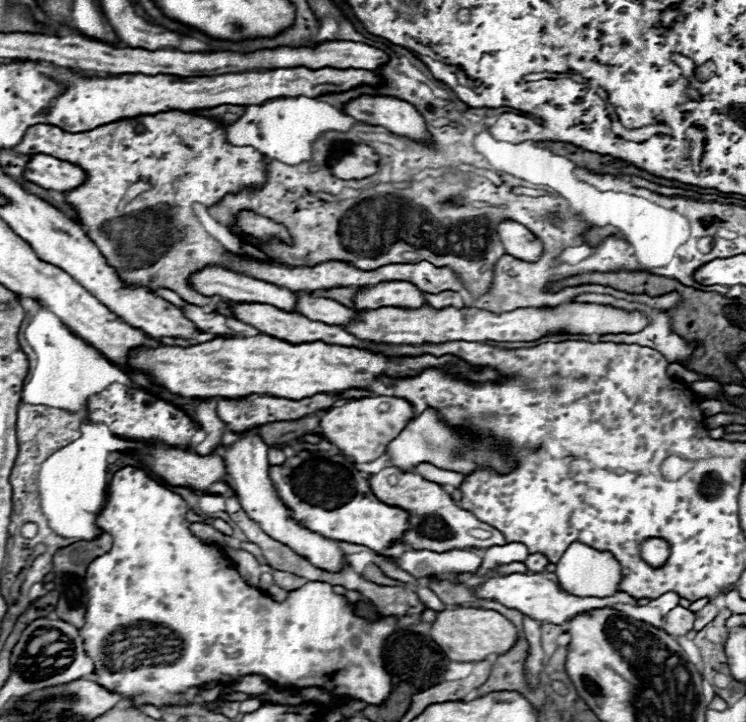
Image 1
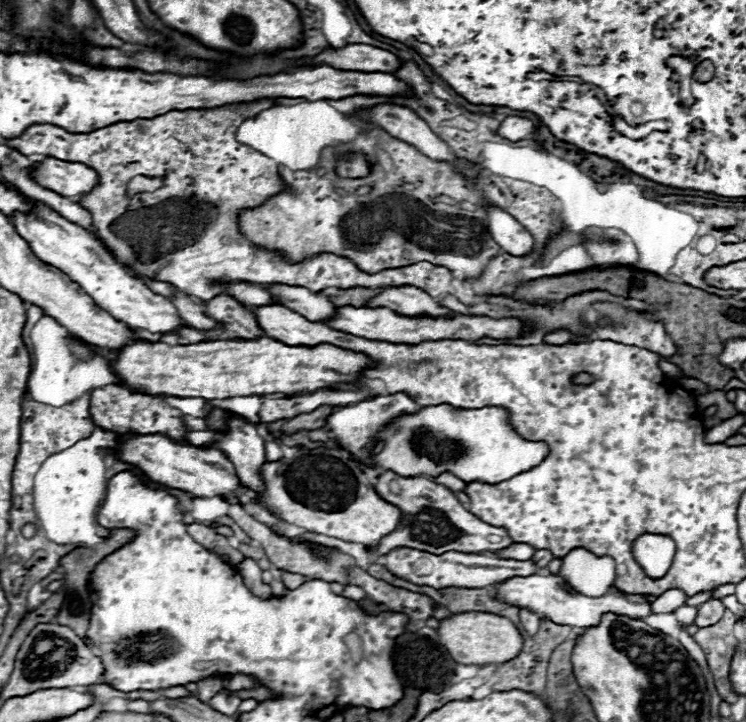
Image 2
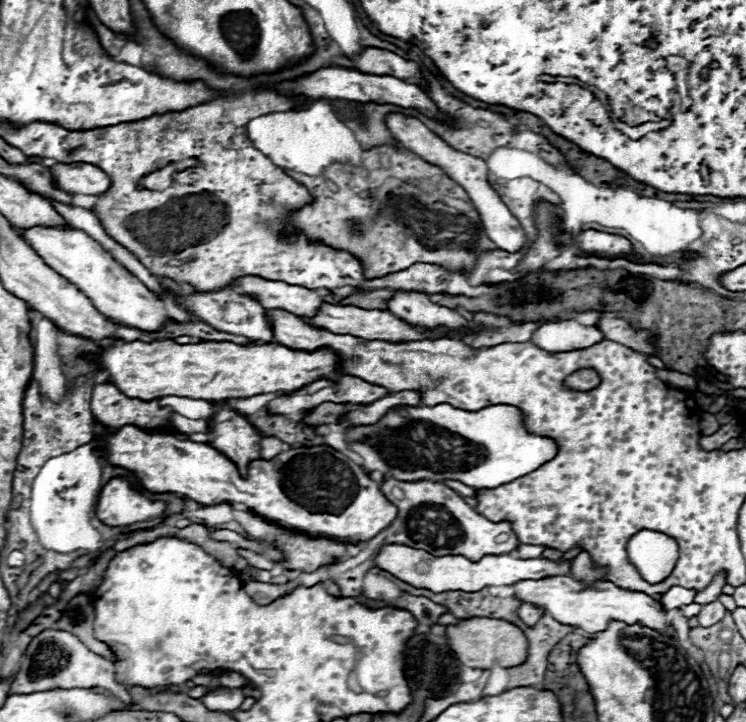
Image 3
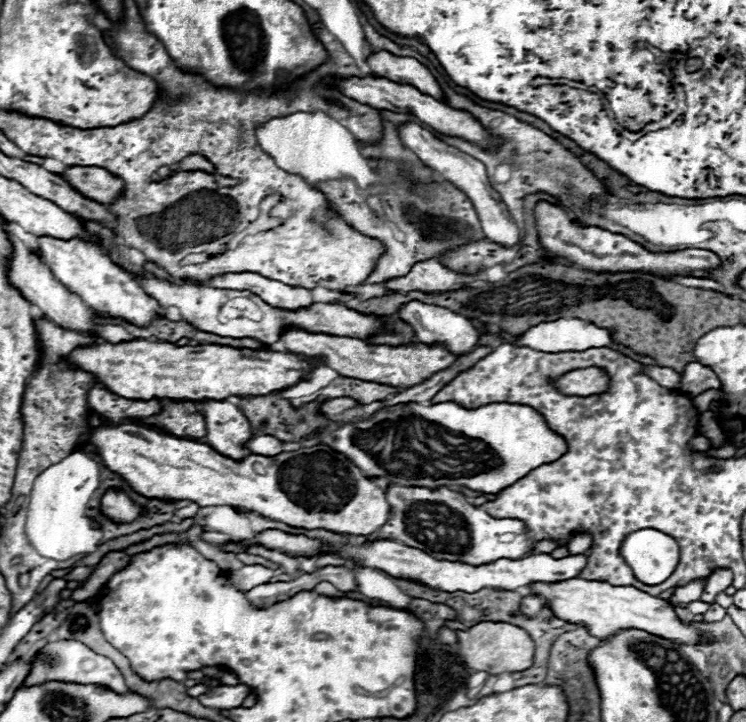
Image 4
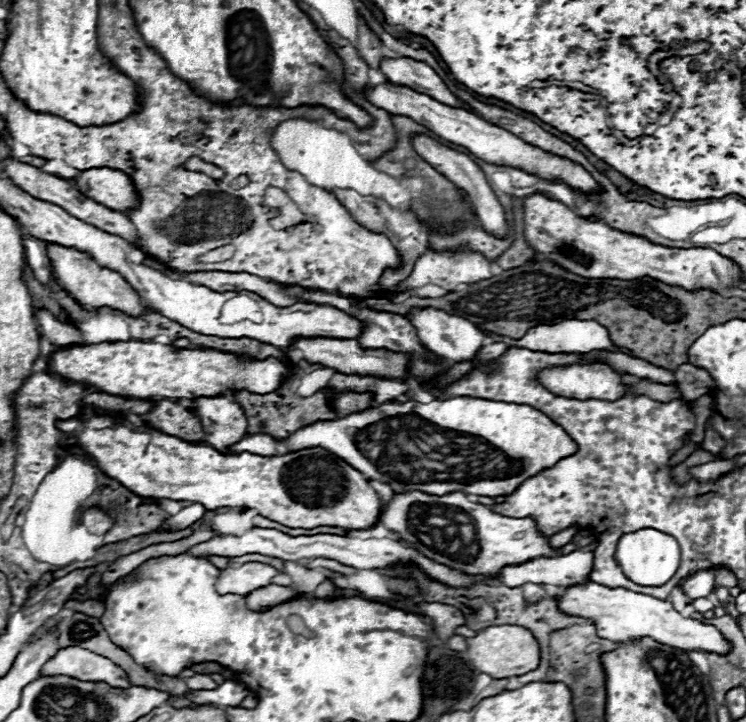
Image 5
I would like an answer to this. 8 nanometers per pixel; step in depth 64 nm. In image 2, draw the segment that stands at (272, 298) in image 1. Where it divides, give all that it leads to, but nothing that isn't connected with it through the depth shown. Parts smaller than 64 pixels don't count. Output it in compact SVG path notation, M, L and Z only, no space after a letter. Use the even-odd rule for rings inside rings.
M238 282L226 288L234 298L238 298L242 304L248 306L258 306L258 304L270 304L270 296L266 290L262 290L258 284L248 284L248 282Z

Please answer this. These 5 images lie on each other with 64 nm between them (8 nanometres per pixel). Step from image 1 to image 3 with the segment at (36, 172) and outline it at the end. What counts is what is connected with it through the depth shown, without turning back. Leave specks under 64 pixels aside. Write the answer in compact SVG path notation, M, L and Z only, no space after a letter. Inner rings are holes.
M56 164L50 168L50 172L58 180L58 186L70 194L100 196L112 186L110 178L92 164Z

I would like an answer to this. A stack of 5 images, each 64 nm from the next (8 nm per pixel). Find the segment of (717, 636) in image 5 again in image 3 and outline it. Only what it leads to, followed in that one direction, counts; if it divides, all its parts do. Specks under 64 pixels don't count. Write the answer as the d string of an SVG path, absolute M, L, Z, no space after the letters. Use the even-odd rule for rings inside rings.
M552 576L542 580L524 580L514 584L514 594L522 602L536 604L542 612L554 616L560 624L578 626L588 634L596 634L608 628L610 620L618 620L624 624L642 624L654 628L658 632L666 630L666 610L658 600L644 592L634 592L626 588L618 588L610 582L594 582L584 584L570 576Z

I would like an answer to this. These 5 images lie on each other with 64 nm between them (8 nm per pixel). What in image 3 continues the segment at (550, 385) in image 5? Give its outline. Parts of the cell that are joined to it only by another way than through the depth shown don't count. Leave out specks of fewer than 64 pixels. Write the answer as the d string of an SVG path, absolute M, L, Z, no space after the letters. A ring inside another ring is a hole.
M584 368L584 370L572 372L572 374L566 376L566 380L564 380L564 384L566 384L570 390L578 390L578 392L586 392L586 390L598 388L600 382L602 382L602 378L600 378L598 372L592 370L592 368Z

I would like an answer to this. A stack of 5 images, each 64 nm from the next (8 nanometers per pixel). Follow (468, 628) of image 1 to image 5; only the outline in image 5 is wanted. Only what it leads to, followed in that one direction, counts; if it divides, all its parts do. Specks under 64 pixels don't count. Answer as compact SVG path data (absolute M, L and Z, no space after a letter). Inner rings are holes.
M490 626L478 632L474 638L466 638L468 642L468 660L478 672L484 672L492 678L510 678L522 676L530 670L536 670L540 664L540 644L528 628L522 626Z

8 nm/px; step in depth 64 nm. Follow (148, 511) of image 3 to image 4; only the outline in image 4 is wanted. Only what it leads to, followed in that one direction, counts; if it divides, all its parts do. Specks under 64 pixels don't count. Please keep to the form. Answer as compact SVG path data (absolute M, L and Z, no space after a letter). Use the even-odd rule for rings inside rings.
M110 490L102 498L102 512L116 522L132 522L140 514L140 508L134 506L124 492Z

